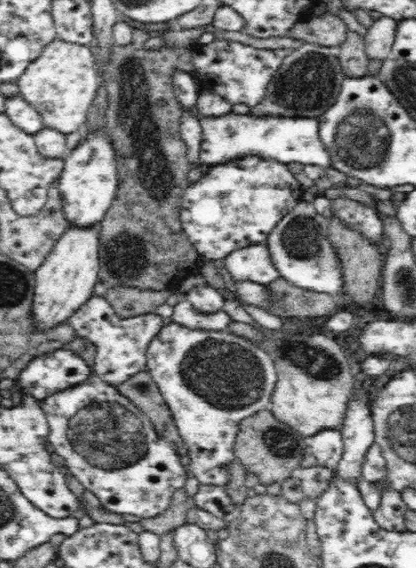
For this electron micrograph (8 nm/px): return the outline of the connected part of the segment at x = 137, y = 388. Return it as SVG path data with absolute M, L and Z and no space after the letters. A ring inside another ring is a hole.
M142 369L136 374L132 374L125 381L118 382L115 386L122 396L126 396L130 402L134 402L138 408L136 411L152 418L156 428L162 428L161 434L166 434L166 438L172 444L179 444L181 434L176 432L178 422L174 419L174 413L170 409L168 402L164 396L160 394L158 383L153 379L153 376ZM166 426L172 426L170 432L163 432L168 430Z

